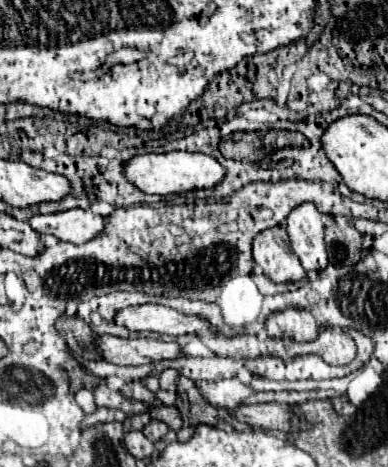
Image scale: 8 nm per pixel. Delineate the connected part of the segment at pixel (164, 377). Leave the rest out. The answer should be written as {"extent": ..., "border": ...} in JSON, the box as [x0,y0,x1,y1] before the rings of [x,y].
{"extent":[159,368,179,390],"border":[[[165,368],[165,370],[161,372],[159,380],[161,380],[161,388],[163,388],[163,390],[175,390],[177,380],[179,380],[179,372],[177,372],[175,368]]]}

